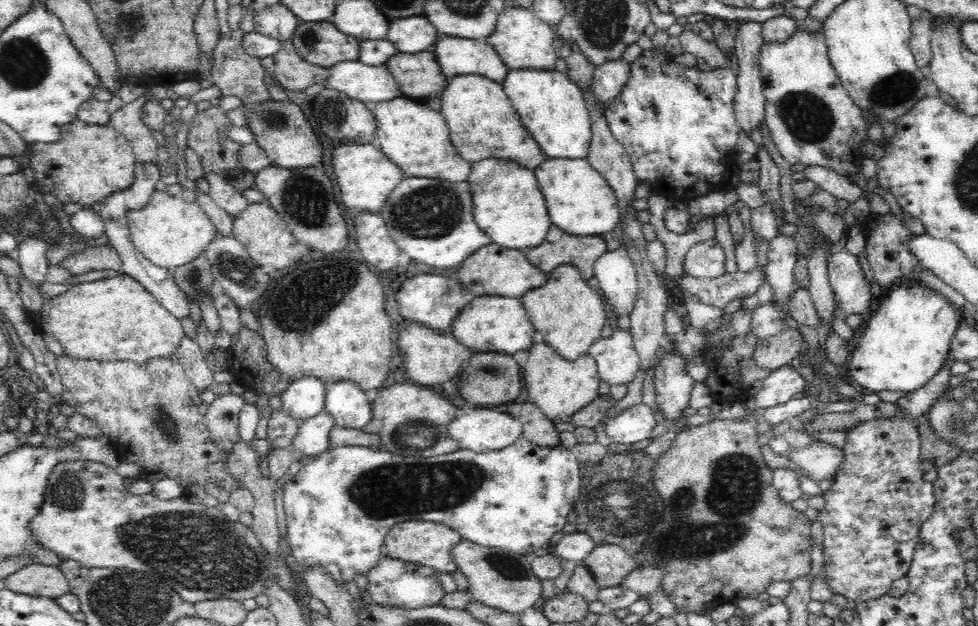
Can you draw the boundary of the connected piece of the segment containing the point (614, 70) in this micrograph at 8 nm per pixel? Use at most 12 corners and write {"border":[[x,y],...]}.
{"border":[[624,60],[594,69],[592,88],[602,111],[621,93],[630,71]]}

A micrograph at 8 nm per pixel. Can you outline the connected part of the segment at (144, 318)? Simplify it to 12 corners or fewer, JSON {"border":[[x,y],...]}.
{"border":[[125,274],[52,297],[48,323],[81,361],[175,353],[181,320]]}

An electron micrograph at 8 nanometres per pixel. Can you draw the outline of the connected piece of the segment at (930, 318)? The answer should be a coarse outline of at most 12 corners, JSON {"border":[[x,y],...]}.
{"border":[[923,283],[897,284],[847,368],[872,393],[924,386],[959,314]]}

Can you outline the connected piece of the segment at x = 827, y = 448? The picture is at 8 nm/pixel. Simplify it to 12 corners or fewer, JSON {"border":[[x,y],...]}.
{"border":[[817,440],[788,457],[819,483],[835,476],[844,449]]}

